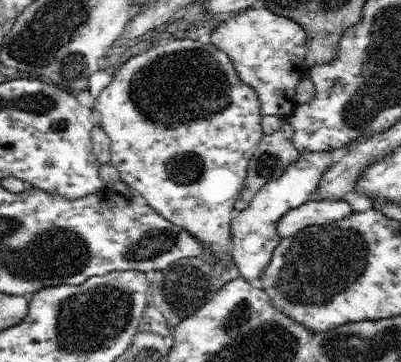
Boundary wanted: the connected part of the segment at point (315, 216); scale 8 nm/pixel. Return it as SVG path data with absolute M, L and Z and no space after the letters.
M311 199L290 209L276 223L276 232L280 239L294 236L310 225L329 223L346 218L353 210L345 200Z

